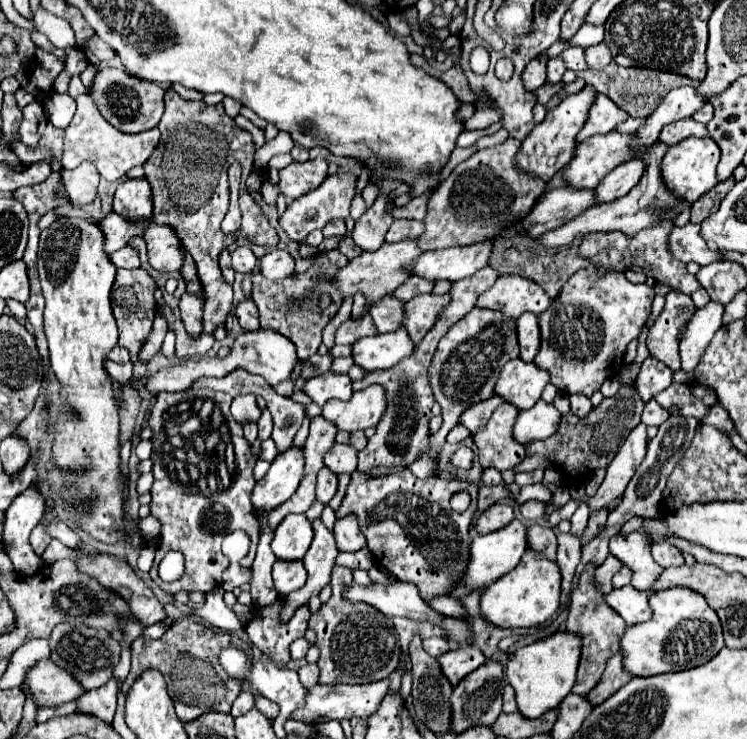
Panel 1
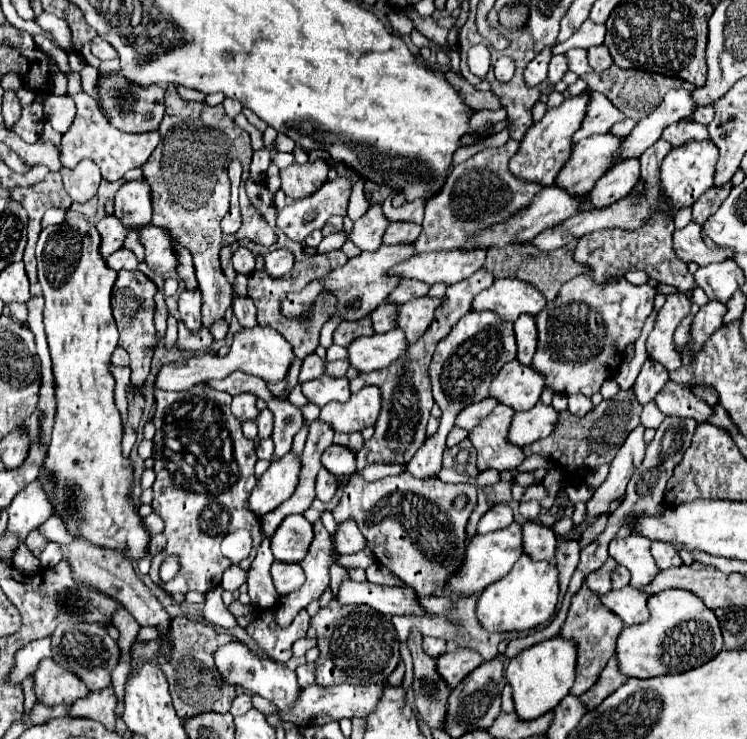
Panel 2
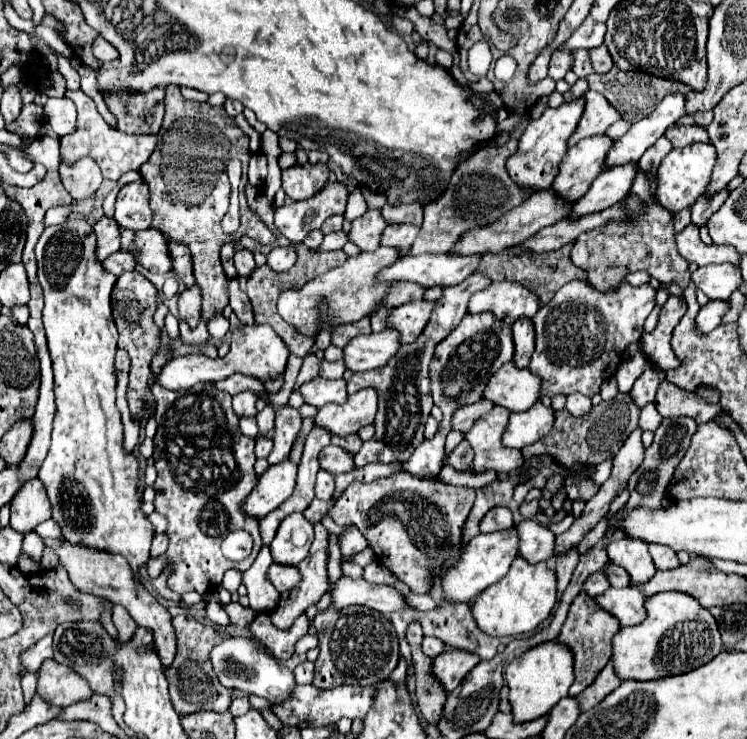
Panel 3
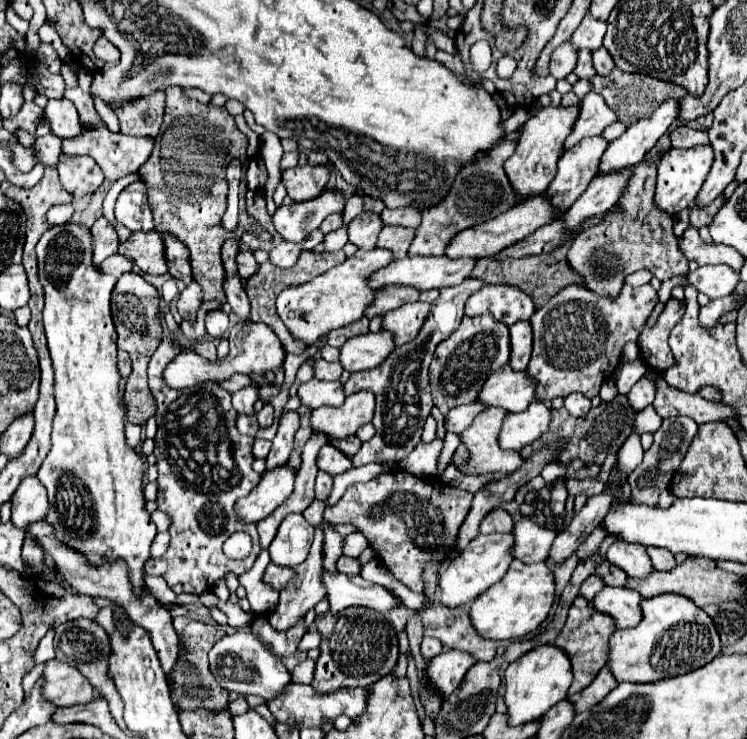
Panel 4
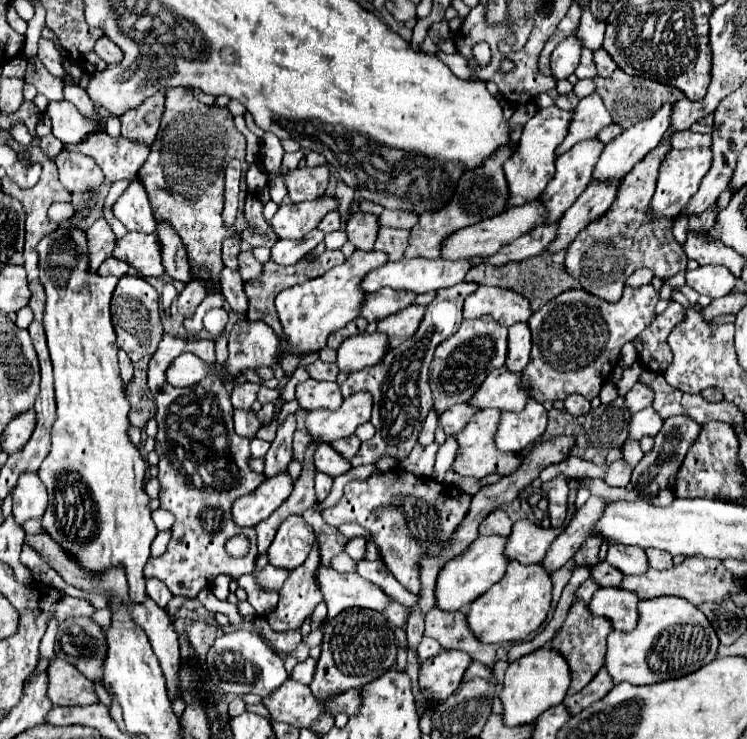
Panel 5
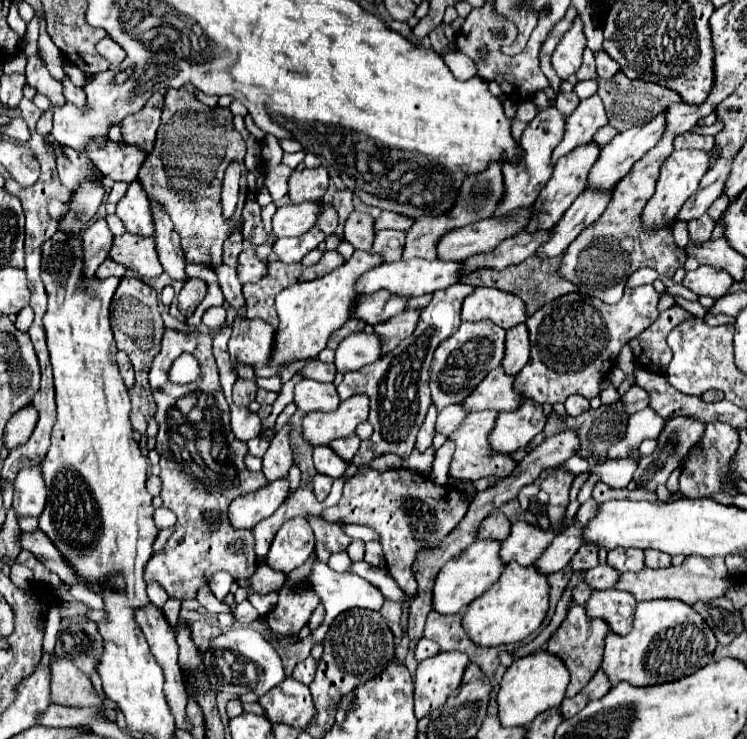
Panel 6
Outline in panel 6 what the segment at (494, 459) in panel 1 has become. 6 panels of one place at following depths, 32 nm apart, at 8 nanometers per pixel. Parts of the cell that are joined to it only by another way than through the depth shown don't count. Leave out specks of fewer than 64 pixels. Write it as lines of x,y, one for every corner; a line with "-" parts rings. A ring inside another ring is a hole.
484,410
484,412
474,412
464,418
464,422
448,436
456,444
456,450
452,454
450,470
448,474
458,480
478,480
484,476
496,476
496,478
506,478
514,468
514,460
506,454
490,454
490,446
486,446
486,436
490,434
490,426
494,426
494,418
498,412
494,410

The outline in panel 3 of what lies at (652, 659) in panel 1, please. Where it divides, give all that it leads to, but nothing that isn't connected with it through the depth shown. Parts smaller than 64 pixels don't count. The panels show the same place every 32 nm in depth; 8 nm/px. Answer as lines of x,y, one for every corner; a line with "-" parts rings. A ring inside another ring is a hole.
656,594
654,598
646,598
646,620
640,622
638,626
632,628
620,628
616,636
612,638
612,664
614,672
618,674
620,680
656,680
664,676
676,676
676,674
686,674
698,666
708,664
714,656
722,652
722,640
718,626
708,614
706,608
698,606
694,598
688,594

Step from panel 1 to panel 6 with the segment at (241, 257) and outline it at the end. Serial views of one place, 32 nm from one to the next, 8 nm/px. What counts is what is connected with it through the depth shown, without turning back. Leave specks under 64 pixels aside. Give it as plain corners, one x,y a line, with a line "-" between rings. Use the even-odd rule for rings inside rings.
252,248
240,252
240,256
238,256
238,280
242,284
258,282
260,278
266,276
266,272
268,272
266,268
268,268
268,264
262,262

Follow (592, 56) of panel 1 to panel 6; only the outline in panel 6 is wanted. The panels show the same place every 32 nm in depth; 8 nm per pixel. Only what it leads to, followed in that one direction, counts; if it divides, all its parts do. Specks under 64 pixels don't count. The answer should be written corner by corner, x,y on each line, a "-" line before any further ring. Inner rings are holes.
604,50
596,52
596,66
598,66
598,78
604,78
604,80
620,72
620,66

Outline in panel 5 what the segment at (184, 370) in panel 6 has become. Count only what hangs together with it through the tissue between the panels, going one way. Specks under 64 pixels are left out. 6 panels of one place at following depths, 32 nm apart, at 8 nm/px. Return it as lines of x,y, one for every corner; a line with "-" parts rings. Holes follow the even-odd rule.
180,354
168,368
166,378
172,386
192,386
206,376
208,366
202,364
194,354

